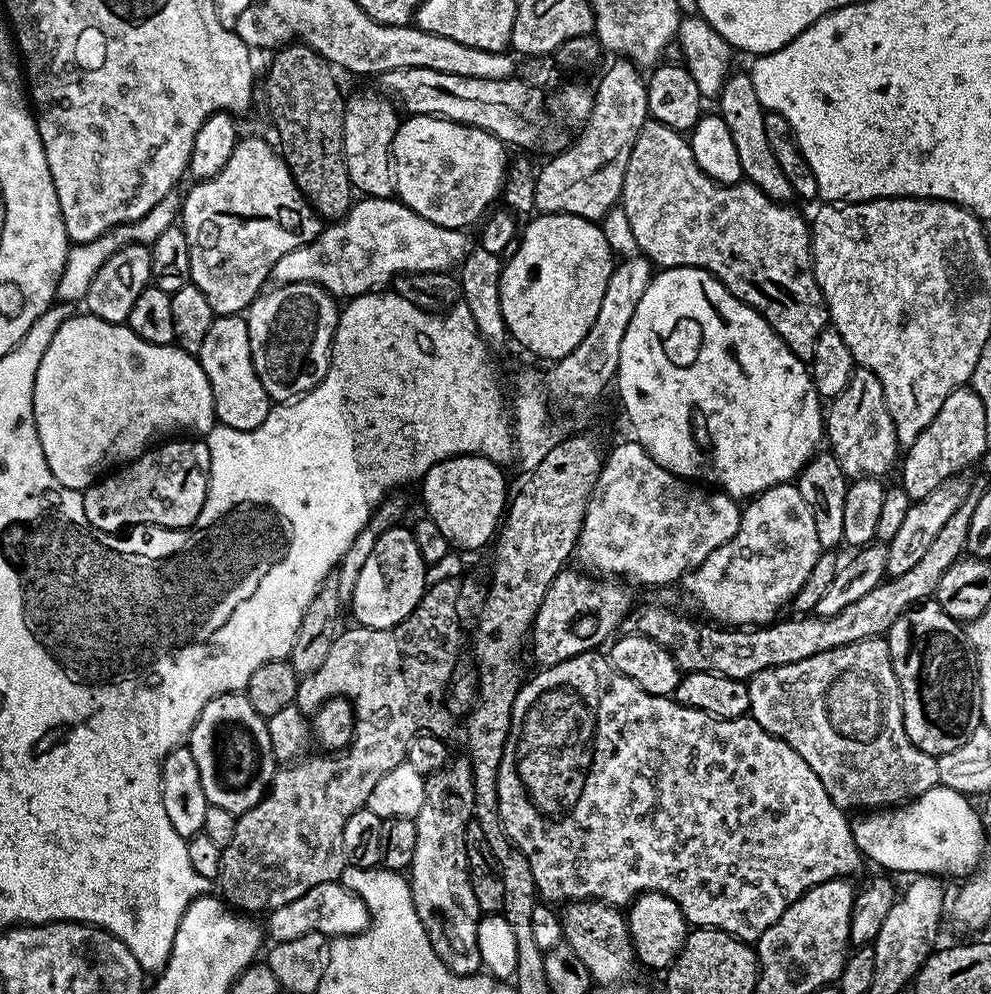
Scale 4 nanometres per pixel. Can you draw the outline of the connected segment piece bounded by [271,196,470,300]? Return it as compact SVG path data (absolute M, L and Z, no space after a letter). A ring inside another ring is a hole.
M360 198L343 220L327 225L306 246L282 254L274 262L271 279L276 284L321 284L338 300L385 287L402 273L443 272L459 265L470 250L463 229L440 227L410 210L399 198ZM453 266L453 268L451 268Z

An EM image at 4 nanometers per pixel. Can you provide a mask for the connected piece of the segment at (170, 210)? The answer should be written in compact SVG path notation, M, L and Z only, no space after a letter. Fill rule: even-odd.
M175 191L166 194L166 198L162 198L162 202L158 202L158 206L154 206L154 210L138 221L130 221L129 224L120 224L112 229L106 230L98 238L85 244L73 243L68 249L68 257L64 263L62 270L62 278L58 278L58 290L56 291L56 300L80 300L83 301L87 297L90 290L90 282L94 282L94 274L98 274L98 270L102 270L102 266L114 255L118 250L122 250L131 244L147 244L151 245L158 238L158 234L162 234L162 230L173 227L177 223L181 197Z

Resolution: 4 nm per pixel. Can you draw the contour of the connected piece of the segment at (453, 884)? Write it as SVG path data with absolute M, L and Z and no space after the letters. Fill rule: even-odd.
M454 764L425 779L426 798L422 798L422 810L418 810L415 819L418 842L410 869L410 883L414 910L428 931L434 954L442 958L455 976L474 976L481 971L483 962L478 948L482 913L470 882L464 835L474 818L476 786L468 764Z

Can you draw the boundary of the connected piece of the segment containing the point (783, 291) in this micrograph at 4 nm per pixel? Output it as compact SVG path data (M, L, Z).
M649 119L642 126L638 134L638 142L634 142L634 150L630 150L630 162L626 162L626 174L622 182L622 194L620 204L626 210L626 219L630 222L630 230L634 230L634 242L637 249L652 261L653 265L665 268L704 268L715 276L734 294L743 304L750 305L762 319L770 325L774 331L790 346L790 350L802 361L811 362L814 358L814 342L818 342L818 334L822 334L824 328L829 327L828 308L824 304L824 295L820 293L820 287L816 281L816 275L812 269L812 238L810 224L807 219L803 220L794 209L788 208L787 203L772 200L758 186L741 182L738 184L719 184L717 180L711 180L698 166L698 162L692 153L691 143L681 133L659 124L657 120Z

